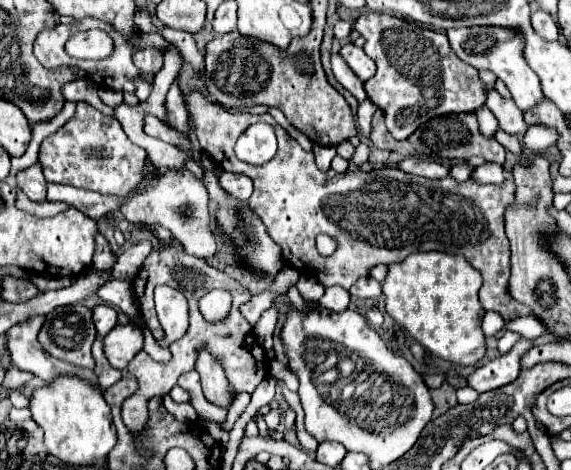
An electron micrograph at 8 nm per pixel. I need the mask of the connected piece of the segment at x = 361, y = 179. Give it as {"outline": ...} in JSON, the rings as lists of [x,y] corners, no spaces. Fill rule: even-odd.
{"outline":[[[191,91],[189,111],[197,125],[195,133],[201,149],[221,165],[221,169],[251,177],[255,191],[249,205],[263,219],[273,241],[283,249],[283,261],[299,269],[299,273],[315,277],[325,287],[339,285],[349,289],[359,277],[369,275],[373,265],[399,263],[407,255],[419,251],[443,251],[449,255],[463,255],[483,275],[479,301],[485,311],[495,311],[505,321],[531,315],[531,309],[511,299],[507,293],[511,265],[503,217],[515,197],[515,181],[509,173],[501,185],[483,185],[475,179],[459,183],[451,175],[443,179],[427,179],[393,167],[345,173],[333,169],[319,171],[315,155],[305,151],[283,127],[275,125],[273,117],[267,113],[231,115],[219,105],[207,101],[199,91]],[[257,121],[275,125],[279,149],[271,161],[249,165],[237,159],[235,143],[237,137]],[[319,233],[339,239],[339,247],[331,257],[321,257],[317,253],[315,237]]]}

